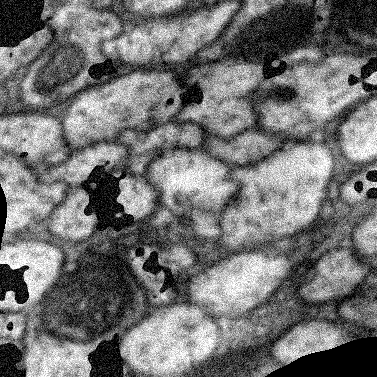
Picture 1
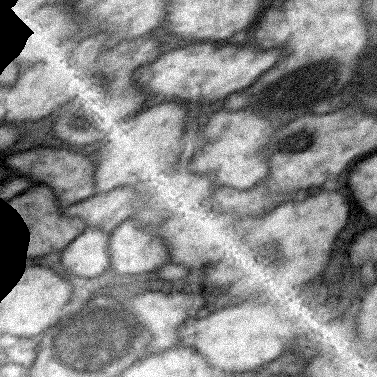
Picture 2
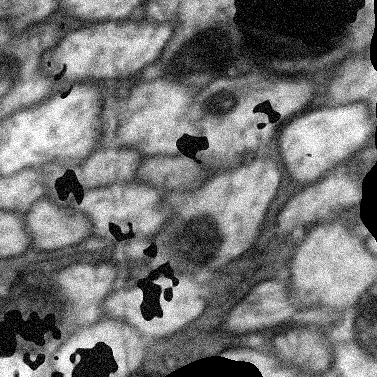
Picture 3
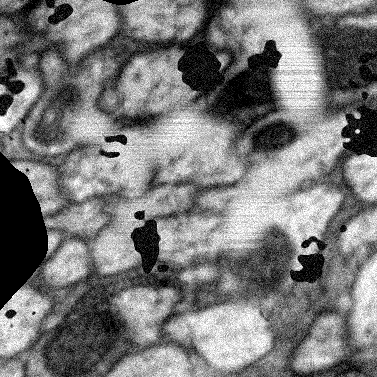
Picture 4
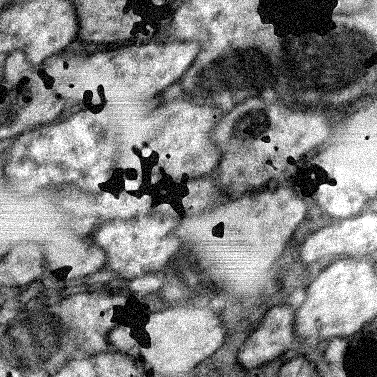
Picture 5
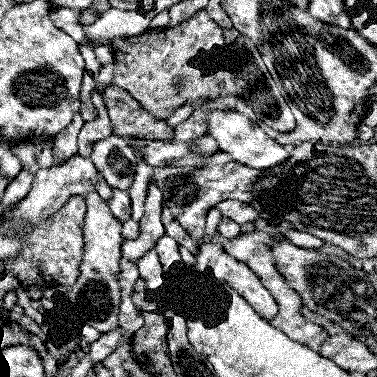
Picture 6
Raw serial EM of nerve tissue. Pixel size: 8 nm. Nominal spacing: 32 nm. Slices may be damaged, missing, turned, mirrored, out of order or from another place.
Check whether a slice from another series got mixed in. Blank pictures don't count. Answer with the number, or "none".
6

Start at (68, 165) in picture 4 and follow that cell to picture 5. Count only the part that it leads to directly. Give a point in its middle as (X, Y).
(81, 150)

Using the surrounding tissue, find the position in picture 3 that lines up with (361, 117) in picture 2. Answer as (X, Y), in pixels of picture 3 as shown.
(278, 79)

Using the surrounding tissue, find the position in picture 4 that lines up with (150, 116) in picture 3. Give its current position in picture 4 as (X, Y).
(200, 151)

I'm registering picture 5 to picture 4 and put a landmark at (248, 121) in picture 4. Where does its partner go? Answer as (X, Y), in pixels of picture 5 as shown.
(229, 105)

